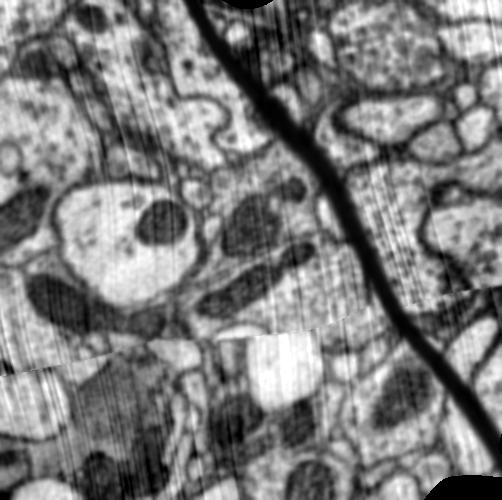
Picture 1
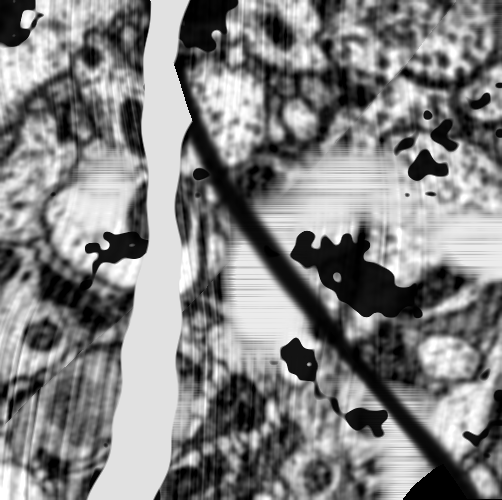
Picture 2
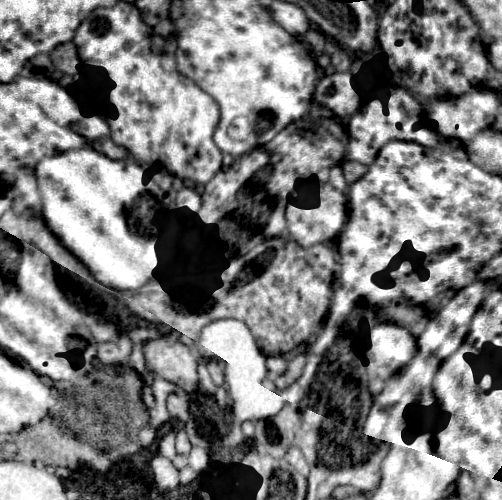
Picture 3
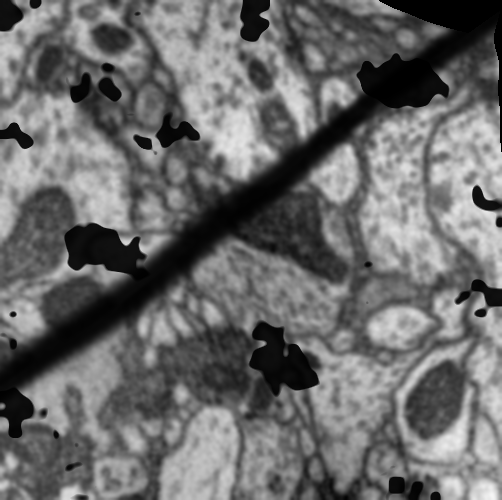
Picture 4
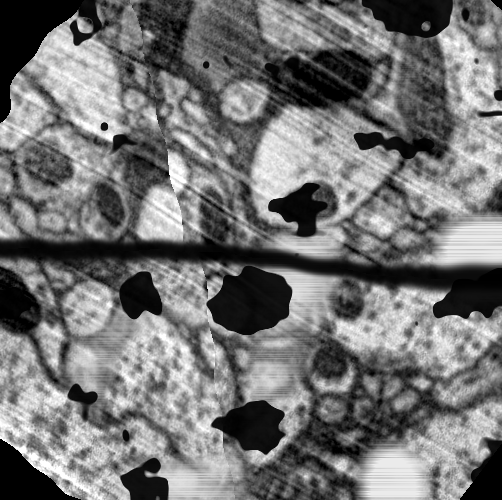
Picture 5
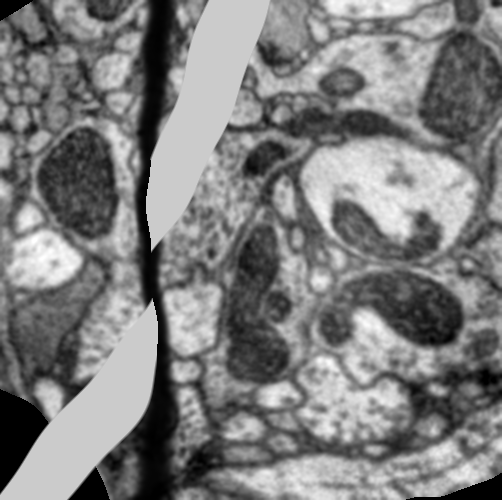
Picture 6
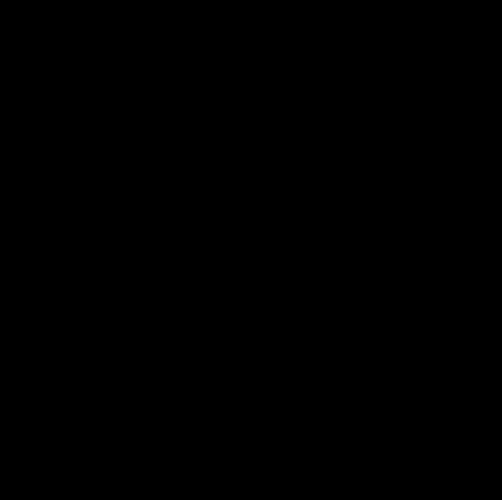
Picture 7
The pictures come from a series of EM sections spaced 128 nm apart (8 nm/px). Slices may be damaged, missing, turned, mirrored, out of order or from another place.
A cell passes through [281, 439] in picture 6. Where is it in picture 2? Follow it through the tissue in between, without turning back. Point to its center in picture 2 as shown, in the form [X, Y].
[287, 86]

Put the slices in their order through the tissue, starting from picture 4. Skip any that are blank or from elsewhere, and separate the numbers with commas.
4, 5, 1, 3, 2, 6

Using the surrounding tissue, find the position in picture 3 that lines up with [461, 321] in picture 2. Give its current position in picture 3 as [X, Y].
[412, 314]

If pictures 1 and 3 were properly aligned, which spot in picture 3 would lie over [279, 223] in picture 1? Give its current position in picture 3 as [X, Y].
[258, 223]

